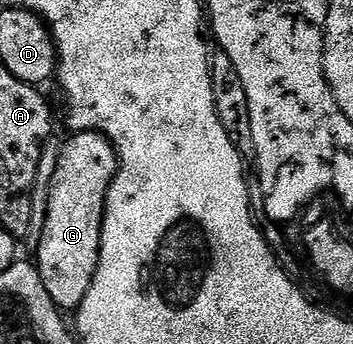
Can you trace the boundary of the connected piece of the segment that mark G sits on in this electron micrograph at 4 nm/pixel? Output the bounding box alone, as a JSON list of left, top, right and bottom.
[34,132,119,310]

